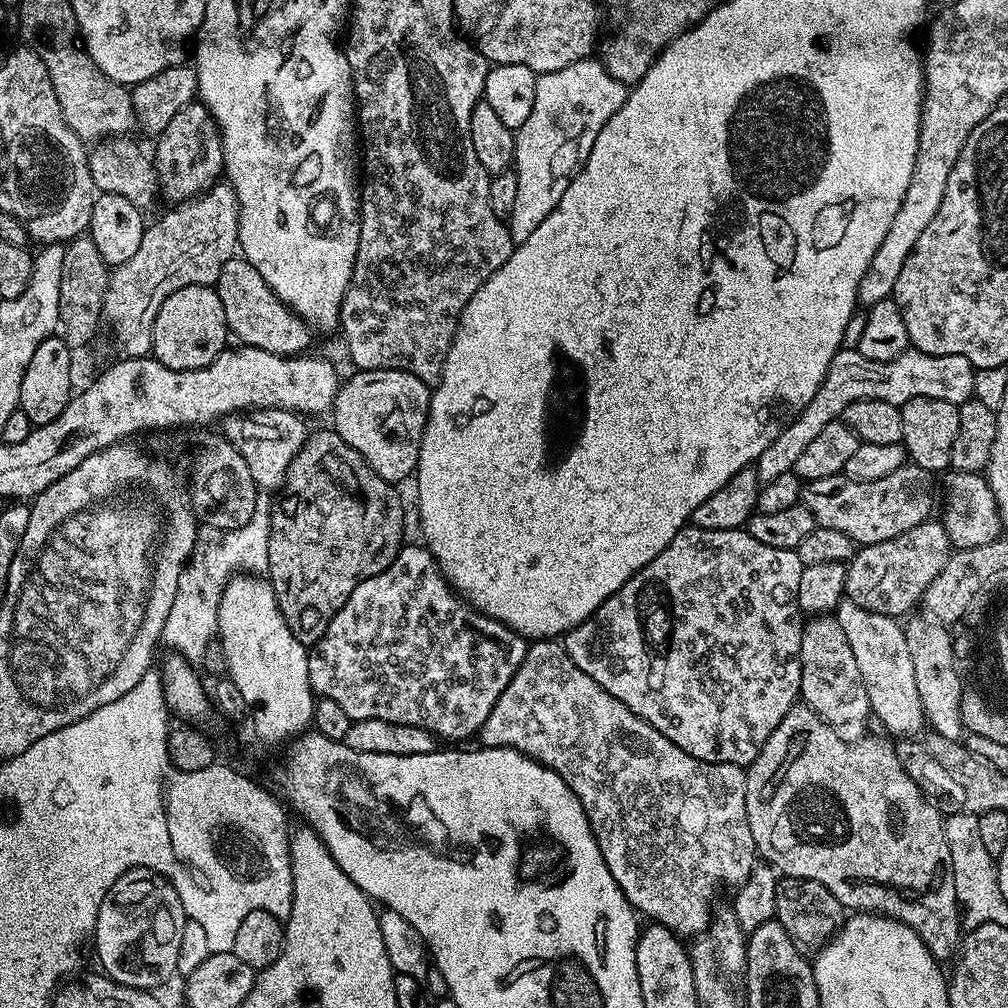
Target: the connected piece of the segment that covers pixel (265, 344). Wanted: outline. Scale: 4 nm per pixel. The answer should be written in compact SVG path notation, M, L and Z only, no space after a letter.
M243 258L228 260L226 266L222 266L222 274L218 274L214 287L218 298L222 298L222 310L226 310L229 333L235 339L237 336L241 345L273 352L279 356L309 351L308 343L312 340L311 334L313 335L309 325L276 297L274 290L266 286L262 274L254 270L250 261Z

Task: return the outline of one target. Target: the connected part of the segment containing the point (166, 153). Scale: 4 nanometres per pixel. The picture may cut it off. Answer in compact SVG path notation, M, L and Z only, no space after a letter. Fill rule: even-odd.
M203 102L188 104L155 137L154 163L160 179L160 192L171 202L185 202L204 195L221 179L224 171L224 147L220 141L220 128Z

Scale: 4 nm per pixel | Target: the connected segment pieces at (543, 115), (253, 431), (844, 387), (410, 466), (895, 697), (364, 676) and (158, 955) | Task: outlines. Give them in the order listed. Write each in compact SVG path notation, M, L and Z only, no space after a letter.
M596 58L579 60L570 66L562 66L562 70L541 72L537 75L534 110L530 110L530 118L526 118L526 122L522 122L522 126L515 129L514 171L518 178L518 194L514 198L514 210L506 217L513 245L530 238L530 234L534 234L538 226L542 226L546 214L550 214L550 210L558 206L570 177L590 154L594 141L598 138L598 130L602 130L602 126L606 126L606 122L614 118L616 111L626 102L629 91L629 85L618 82L618 78L611 76L604 63Z
M254 408L250 414L233 414L223 417L223 435L238 450L238 454L246 458L246 466L250 466L250 478L254 478L257 489L276 490L283 485L290 462L294 462L298 450L302 450L304 441L310 435L309 429L304 429L304 424L300 420L303 419L297 413L288 412L285 408Z
M841 347L830 362L830 370L822 382L820 392L814 394L810 406L802 410L799 418L790 422L782 434L774 438L770 447L762 450L760 459L754 465L755 470L761 481L773 480L778 478L778 474L793 471L808 443L826 426L830 426L832 420L843 417L846 406L859 400L881 400L899 406L910 402L910 398L942 398L942 402L962 405L973 399L976 371L971 362L958 354L935 356L909 350L890 362L870 362L870 358L862 358L855 347Z
M359 370L341 383L330 409L331 427L388 484L400 486L418 466L422 434L432 401L429 385L406 370Z
M850 599L840 601L835 609L836 620L854 650L862 682L870 698L871 715L884 723L883 731L896 738L915 738L925 731L926 721L922 710L922 698L918 698L918 685L914 682L914 662L910 658L910 646L904 636L904 628L893 617L858 606Z
M406 544L401 548L394 562L374 578L367 579L346 598L346 606L334 614L330 626L326 626L326 634L316 644L311 645L308 653L308 669L310 670L310 686L317 697L338 702L342 710L351 720L365 720L366 718L382 718L382 722L394 722L395 724L405 724L406 726L418 726L424 728L433 736L444 740L464 740L467 736L475 737L479 733L480 727L490 718L490 710L494 710L494 702L506 690L510 678L522 666L524 655L528 653L529 641L516 633L513 628L508 628L501 620L495 620L472 607L455 588L445 579L443 572L437 566L436 560L431 552L423 545L411 546Z
M131 868L110 886L106 898L102 898L102 906L96 919L96 956L104 967L103 975L127 988L159 989L159 984L167 982L171 976L177 975L179 947L182 941L183 927L188 922L184 914L182 898L178 898L178 890L162 874L149 868Z

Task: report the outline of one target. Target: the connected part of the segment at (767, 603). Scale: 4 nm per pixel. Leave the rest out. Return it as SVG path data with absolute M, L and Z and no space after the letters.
M686 526L672 539L670 546L654 558L638 574L634 574L623 584L620 589L586 622L574 626L570 631L565 632L562 643L566 654L582 670L582 674L590 674L602 690L606 690L614 698L618 698L631 712L638 714L654 730L666 734L670 742L674 742L686 754L698 758L702 762L711 764L739 764L747 766L758 758L762 746L778 730L782 718L792 709L793 704L800 700L800 647L802 646L802 634L804 624L802 613L798 606L798 581L802 578L802 570L805 564L800 561L796 549L778 550L775 546L765 546L758 542L744 528L734 530L706 530L695 526Z

